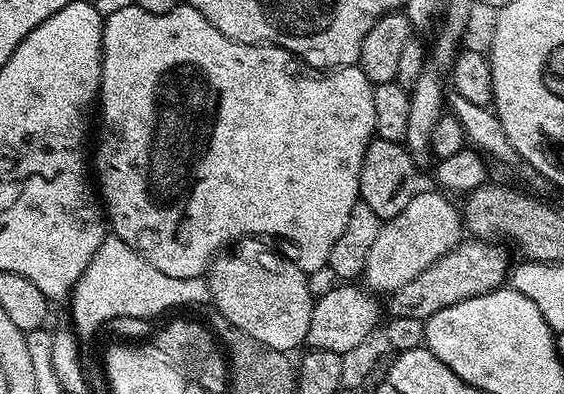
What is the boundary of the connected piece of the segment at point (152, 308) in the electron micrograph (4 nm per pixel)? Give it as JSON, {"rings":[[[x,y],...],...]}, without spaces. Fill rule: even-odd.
{"rings":[[[107,237],[73,287],[72,326],[84,336],[83,334],[89,335],[92,331],[99,330],[112,319],[149,319],[152,315],[161,315],[164,311],[171,310],[172,307],[189,307],[192,303],[205,305],[209,302],[209,285],[204,278],[167,277],[167,273],[159,273],[159,269],[155,269],[151,261],[131,249],[127,241]]]}

